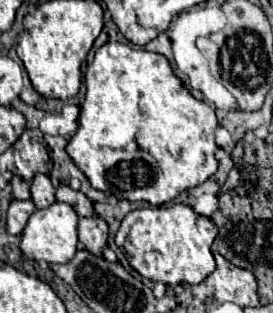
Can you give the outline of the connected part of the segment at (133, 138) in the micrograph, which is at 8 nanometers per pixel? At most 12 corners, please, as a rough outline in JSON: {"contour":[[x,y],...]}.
{"contour":[[107,42],[67,154],[159,206],[217,172],[215,110]]}

